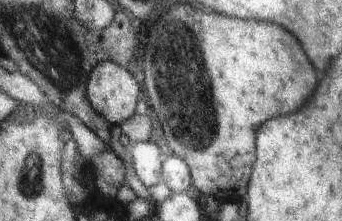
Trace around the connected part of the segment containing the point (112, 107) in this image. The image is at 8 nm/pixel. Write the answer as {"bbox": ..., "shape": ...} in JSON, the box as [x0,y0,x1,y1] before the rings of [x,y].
{"bbox":[87,61,139,126],"shape":[[[105,61],[93,69],[87,87],[87,95],[89,104],[99,115],[103,116],[109,124],[120,126],[135,113],[135,105],[139,101],[139,85],[129,71],[125,71],[116,62]]]}

